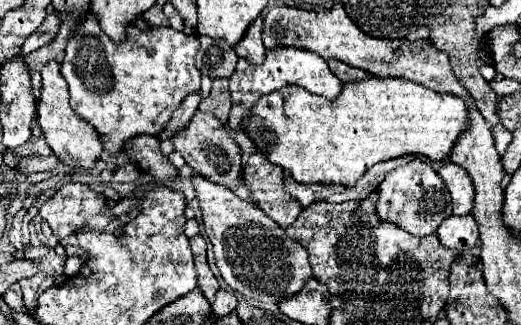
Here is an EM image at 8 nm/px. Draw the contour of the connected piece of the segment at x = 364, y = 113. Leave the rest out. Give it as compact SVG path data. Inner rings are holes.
M369 77L357 83L343 83L337 99L325 99L313 95L301 87L285 85L279 91L261 95L251 113L243 119L247 137L263 149L265 157L287 169L299 183L341 183L353 187L357 179L375 163L401 157L407 153L425 155L429 159L449 157L459 133L467 129L467 107L459 97L437 93L423 85L417 85L401 77ZM263 133L275 135L273 141L265 141Z

